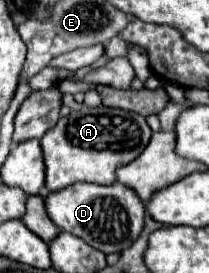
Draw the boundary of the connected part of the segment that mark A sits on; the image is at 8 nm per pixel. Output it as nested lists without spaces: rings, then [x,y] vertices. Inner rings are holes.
[[[98,106],[82,108],[66,118],[60,118],[54,128],[42,136],[42,150],[46,162],[46,188],[48,192],[58,192],[76,182],[112,184],[116,182],[116,168],[138,158],[148,146],[152,136],[150,126],[144,116]]]

